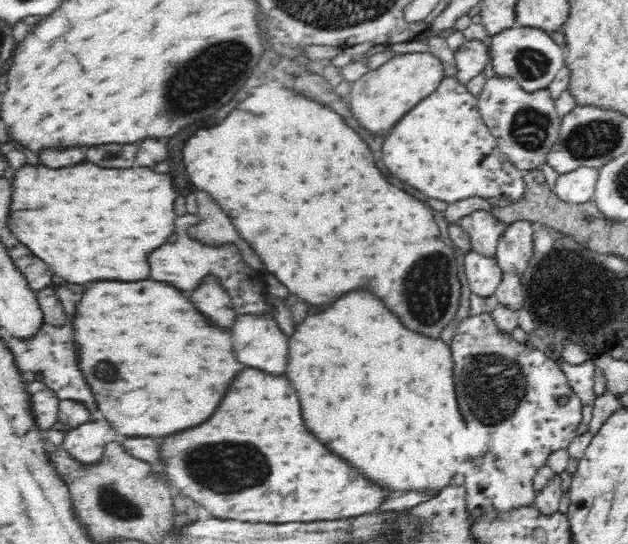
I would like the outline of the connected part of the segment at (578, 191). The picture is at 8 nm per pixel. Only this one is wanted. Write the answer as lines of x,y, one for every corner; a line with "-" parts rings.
581,166
560,174
553,190
566,201
583,203
593,198
599,176
600,168

